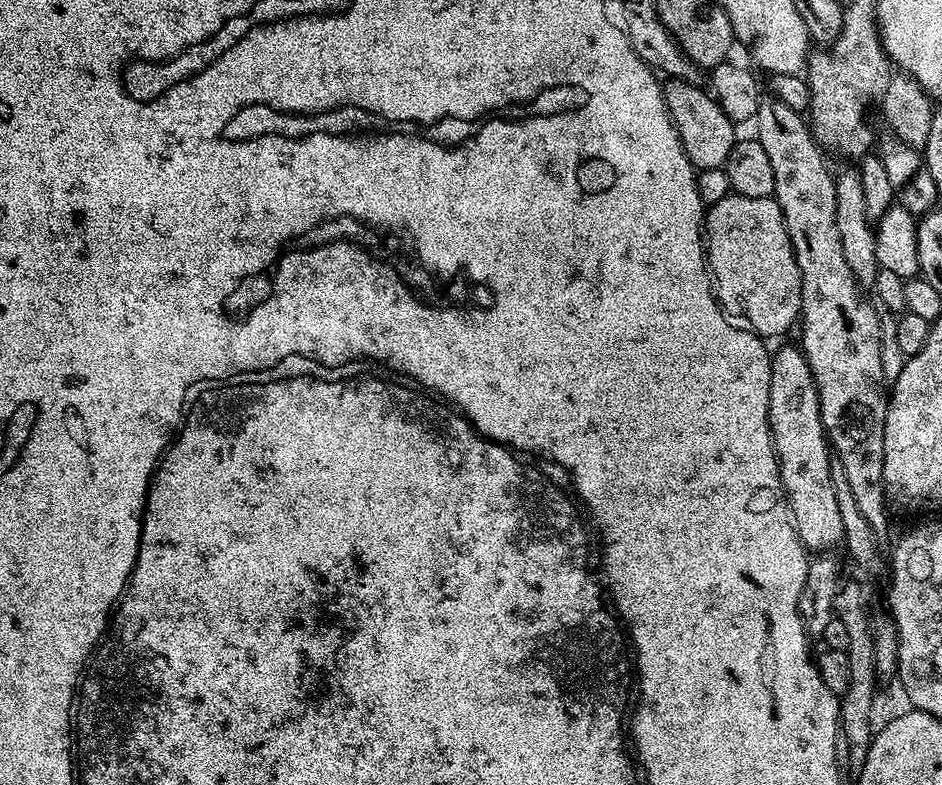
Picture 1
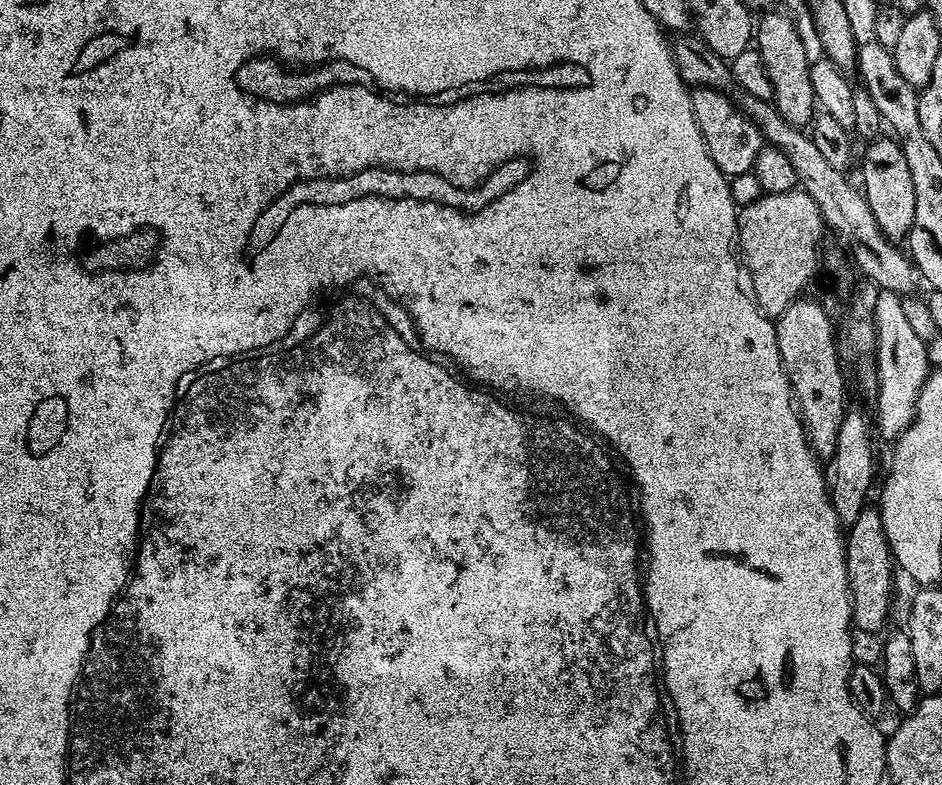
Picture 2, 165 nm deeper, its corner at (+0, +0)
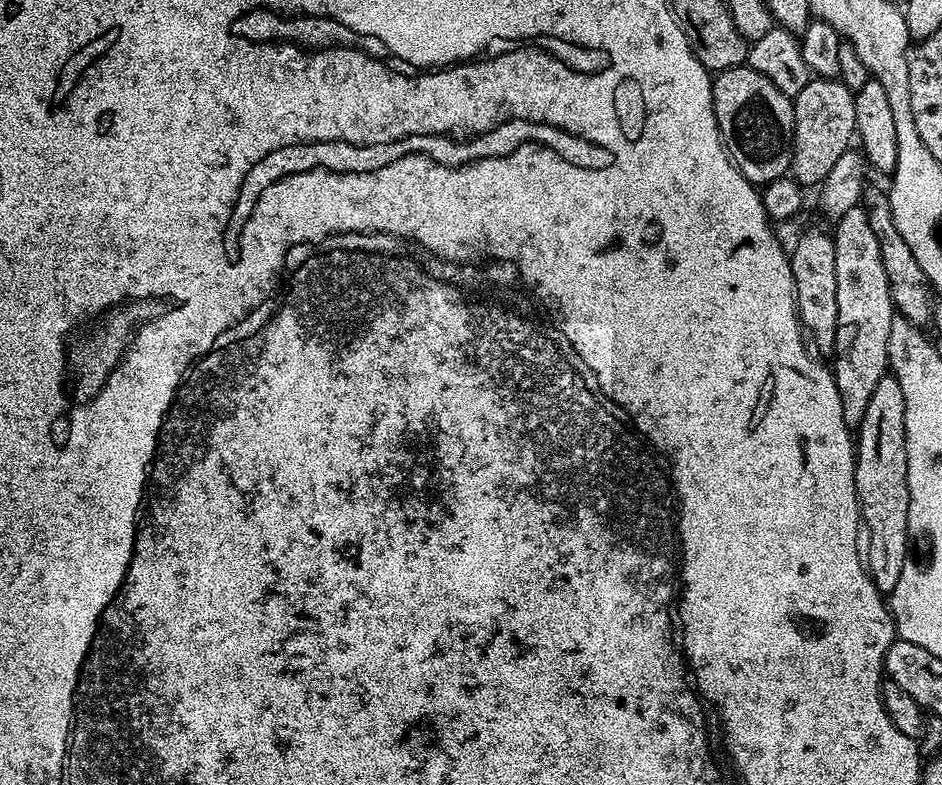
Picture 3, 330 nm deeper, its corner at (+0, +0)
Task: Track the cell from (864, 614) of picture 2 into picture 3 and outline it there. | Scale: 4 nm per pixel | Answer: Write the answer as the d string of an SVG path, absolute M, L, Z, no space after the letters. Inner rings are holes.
M885 374L874 389L870 406L866 406L866 414L858 425L858 435L854 440L856 493L860 499L860 518L866 529L866 567L881 594L890 594L894 586L898 586L902 566L910 560L905 409L902 388L892 374Z

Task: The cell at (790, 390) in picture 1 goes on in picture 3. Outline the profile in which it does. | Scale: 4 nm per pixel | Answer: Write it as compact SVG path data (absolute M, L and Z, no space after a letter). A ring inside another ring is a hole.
M808 228L796 240L796 245L790 248L792 262L792 277L796 287L796 313L800 315L801 325L807 335L816 339L816 344L822 351L831 353L836 343L836 323L838 322L838 274L834 274L834 241L831 235L820 228Z

